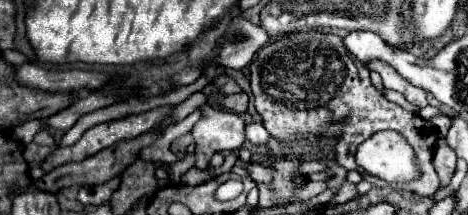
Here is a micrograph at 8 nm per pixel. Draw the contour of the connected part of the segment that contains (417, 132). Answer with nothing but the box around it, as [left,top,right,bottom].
[249,30,439,196]

